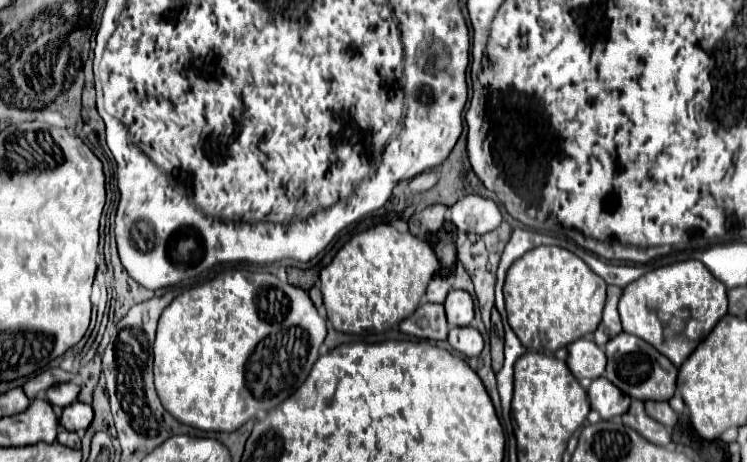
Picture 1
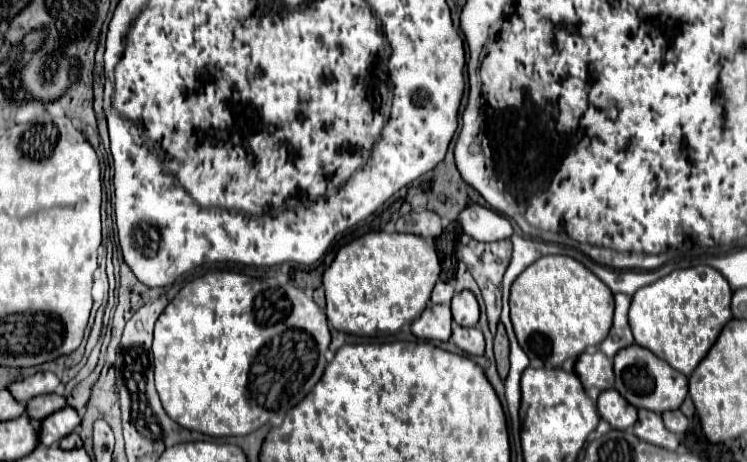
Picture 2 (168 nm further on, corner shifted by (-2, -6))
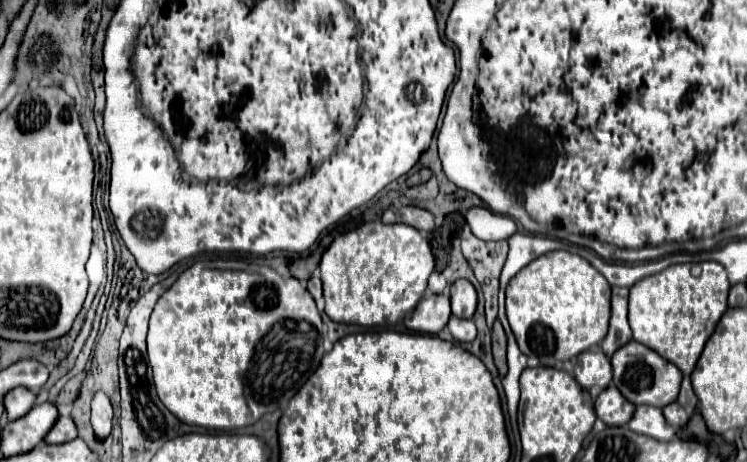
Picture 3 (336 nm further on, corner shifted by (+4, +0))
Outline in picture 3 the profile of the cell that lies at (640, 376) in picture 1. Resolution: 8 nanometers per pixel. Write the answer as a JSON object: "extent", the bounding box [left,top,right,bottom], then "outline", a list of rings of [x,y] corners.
{"extent":[611,341,681,407],"outline":[[[629,341],[627,345],[619,347],[611,359],[613,365],[613,383],[615,387],[621,391],[621,395],[627,401],[633,401],[633,405],[653,405],[653,407],[665,407],[669,403],[673,403],[679,395],[679,385],[681,385],[681,371],[669,363],[667,359],[663,359],[661,355],[657,355],[653,349],[637,343],[637,341]]]}

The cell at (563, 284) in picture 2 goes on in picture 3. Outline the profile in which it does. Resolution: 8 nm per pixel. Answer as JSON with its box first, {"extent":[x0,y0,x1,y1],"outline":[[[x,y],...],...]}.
{"extent":[507,251,611,367],"outline":[[[553,251],[533,259],[507,285],[507,319],[515,333],[519,349],[529,357],[531,367],[533,365],[559,367],[563,361],[569,361],[579,353],[591,349],[599,341],[603,341],[609,329],[609,311],[611,285],[583,257],[567,251]]]}

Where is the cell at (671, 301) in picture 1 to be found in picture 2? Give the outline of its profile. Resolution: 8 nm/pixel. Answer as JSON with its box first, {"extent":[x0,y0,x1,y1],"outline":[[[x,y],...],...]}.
{"extent":[629,265,731,377],"outline":[[[709,265],[675,269],[633,295],[629,327],[635,343],[647,347],[673,369],[689,377],[715,343],[723,325],[731,319],[731,293],[727,279]]]}

